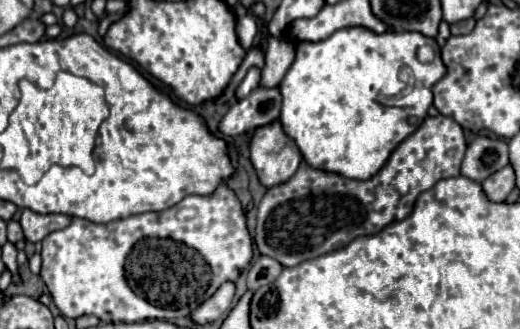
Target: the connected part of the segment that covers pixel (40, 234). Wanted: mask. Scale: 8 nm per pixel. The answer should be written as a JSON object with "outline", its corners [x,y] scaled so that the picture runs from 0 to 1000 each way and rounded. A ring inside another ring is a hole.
{"outline":[[[44,635],[37,678],[44,690],[48,726],[60,739],[75,739],[98,702],[129,690],[129,678],[137,678],[137,660],[133,653],[75,653],[75,647],[63,647],[60,635]]]}

